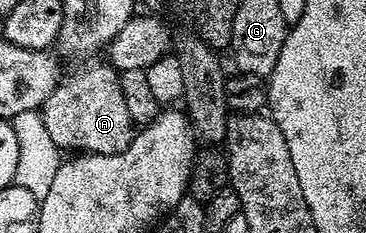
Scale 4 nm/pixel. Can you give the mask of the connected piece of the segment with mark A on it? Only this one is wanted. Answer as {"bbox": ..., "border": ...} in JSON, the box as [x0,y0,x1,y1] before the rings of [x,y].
{"bbox":[39,60,134,154],"border":[[[104,60],[84,62],[69,74],[67,71],[39,113],[50,140],[64,152],[120,154],[134,137],[134,123],[130,108],[126,108],[121,75]]]}

